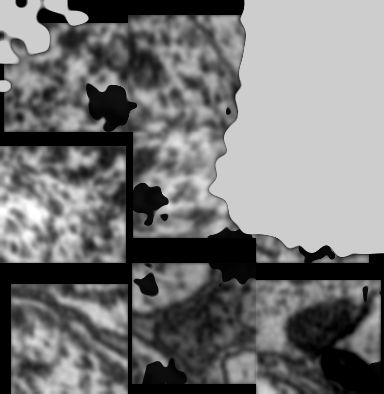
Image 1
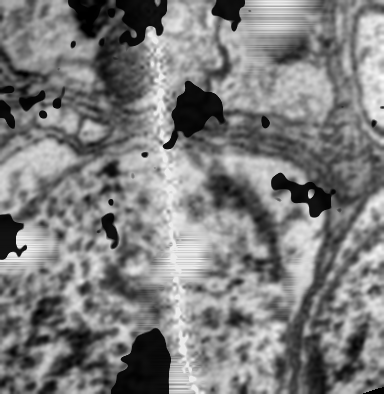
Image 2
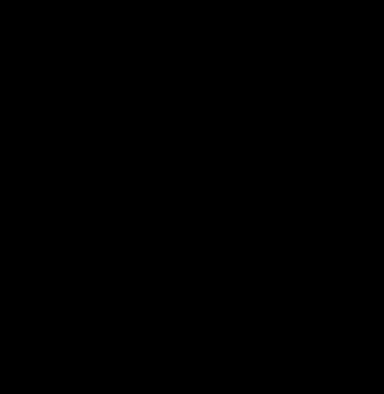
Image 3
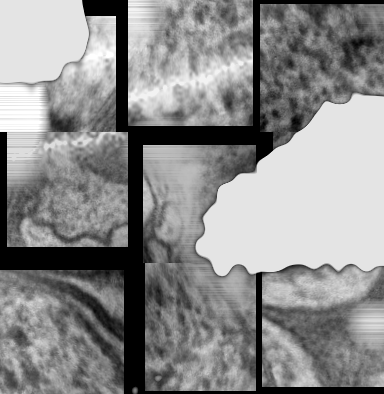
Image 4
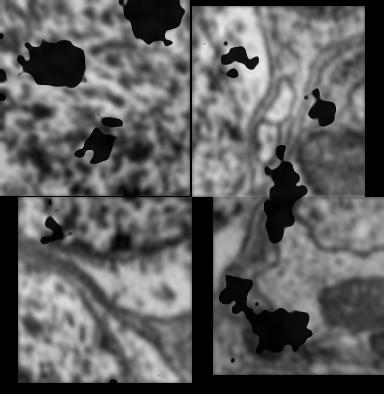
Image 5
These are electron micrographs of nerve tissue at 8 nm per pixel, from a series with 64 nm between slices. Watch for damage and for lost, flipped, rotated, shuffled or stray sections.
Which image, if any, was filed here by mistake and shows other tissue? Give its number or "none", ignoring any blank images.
none

